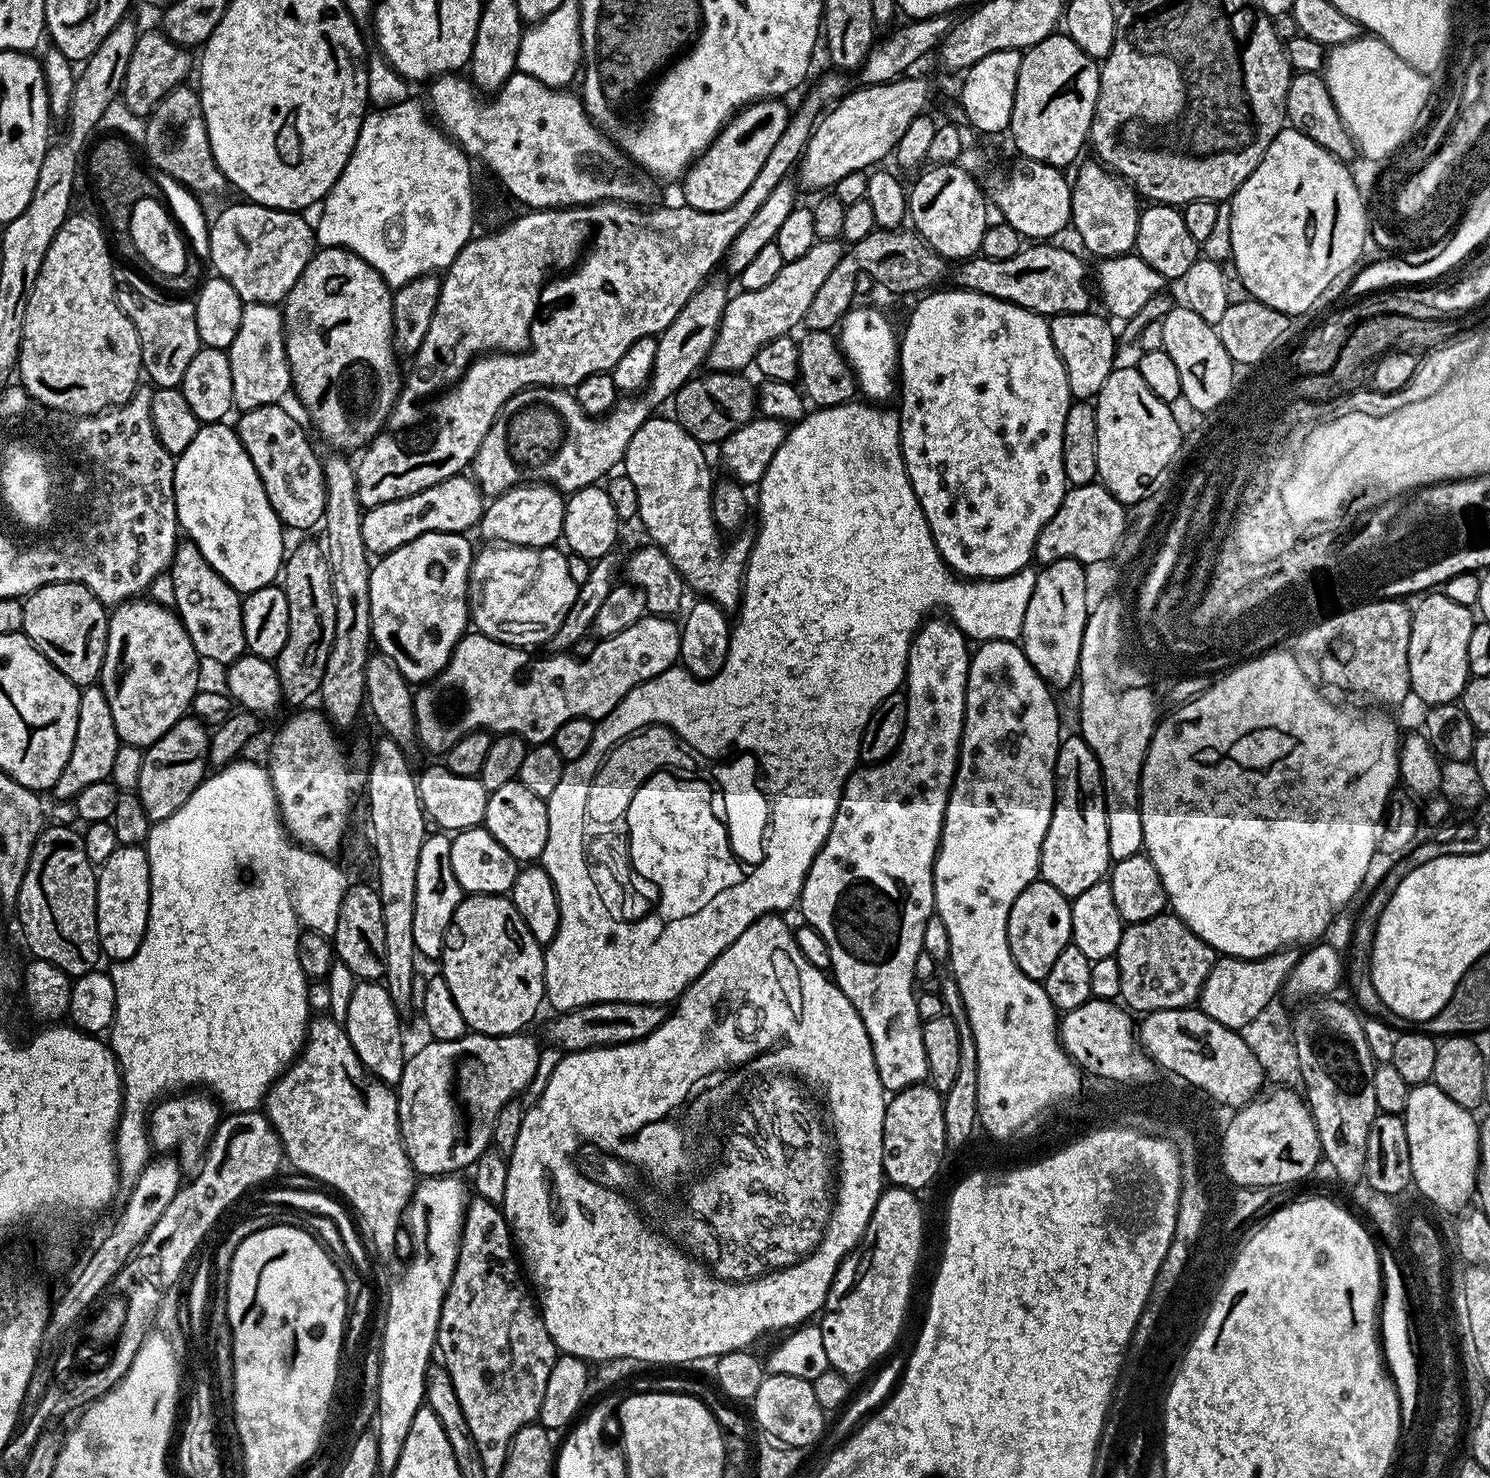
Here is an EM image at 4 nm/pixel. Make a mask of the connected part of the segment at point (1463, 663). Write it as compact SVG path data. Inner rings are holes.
M1440 590L1429 591L1419 600L1420 605L1411 609L1408 643L1408 687L1411 695L1417 696L1424 706L1459 701L1470 679L1468 647L1474 623L1473 609L1446 598Z

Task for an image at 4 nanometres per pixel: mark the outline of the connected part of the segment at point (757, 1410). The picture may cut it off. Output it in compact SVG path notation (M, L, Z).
M765 1375L762 1386L758 1386L758 1394L750 1402L750 1408L765 1432L764 1436L789 1448L806 1450L824 1432L826 1413L818 1406L818 1398L814 1398L810 1380Z

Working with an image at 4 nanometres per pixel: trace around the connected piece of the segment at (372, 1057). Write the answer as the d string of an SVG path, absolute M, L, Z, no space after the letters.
M366 980L357 983L356 989L350 994L349 1010L342 1021L361 1062L369 1072L391 1086L399 1085L406 1070L404 1040L400 1037L400 1020L402 1020L401 1013L396 1011L383 983Z

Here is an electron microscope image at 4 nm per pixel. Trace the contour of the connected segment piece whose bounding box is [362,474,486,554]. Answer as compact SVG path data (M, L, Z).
M468 474L451 476L449 480L438 482L418 494L410 494L406 498L398 498L394 502L379 504L377 508L367 509L362 516L362 542L369 554L385 554L394 551L404 543L410 542L419 535L430 531L467 533L467 528L476 528L484 514L486 499L480 488L468 477Z

